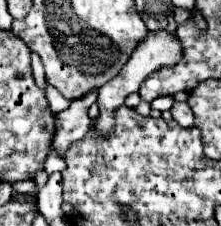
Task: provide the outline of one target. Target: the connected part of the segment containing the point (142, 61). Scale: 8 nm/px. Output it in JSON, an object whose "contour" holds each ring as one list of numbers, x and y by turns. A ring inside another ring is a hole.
{"contour":[[159,31,159,33,149,33,143,43,139,43,131,55,131,59,125,63,125,67,119,71,117,77,113,77,109,83,105,83,101,89,99,89,99,107,101,107,101,113,97,117,97,131,99,133,111,133,113,131,113,115,115,115,115,109,119,105,123,105,125,97,129,93,135,93,141,83,155,71,159,71,161,67,171,67,171,65,177,65,179,63,179,57,183,57,183,47,179,45,179,39,175,37,175,33,167,33,167,31]]}

